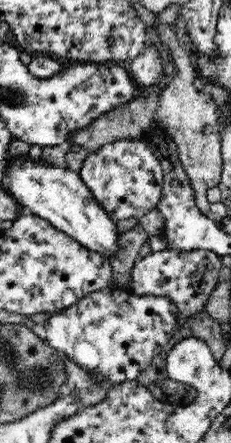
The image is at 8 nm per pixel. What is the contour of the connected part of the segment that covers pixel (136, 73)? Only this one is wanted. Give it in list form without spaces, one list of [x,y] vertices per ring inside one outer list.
[[[150,44],[139,57],[131,61],[129,74],[136,87],[147,89],[147,87],[155,86],[163,69],[159,51],[153,44]]]

